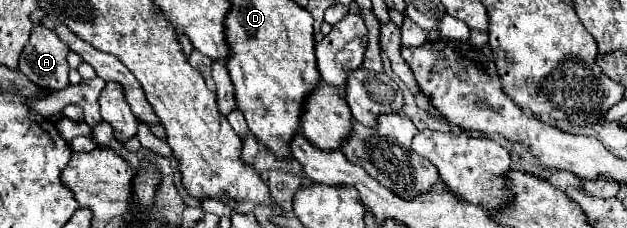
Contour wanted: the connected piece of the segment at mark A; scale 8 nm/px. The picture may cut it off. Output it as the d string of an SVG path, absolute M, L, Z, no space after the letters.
M37 24L23 48L19 70L39 86L63 90L69 86L69 48L57 38L53 30Z

